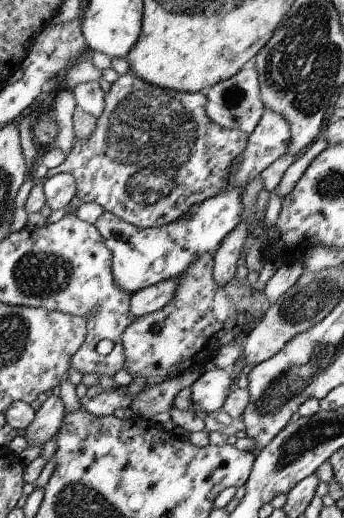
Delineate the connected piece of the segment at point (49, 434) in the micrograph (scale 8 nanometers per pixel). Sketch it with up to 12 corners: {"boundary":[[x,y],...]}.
{"boundary":[[50,396],[25,430],[27,445],[48,443],[60,429],[65,406]]}

